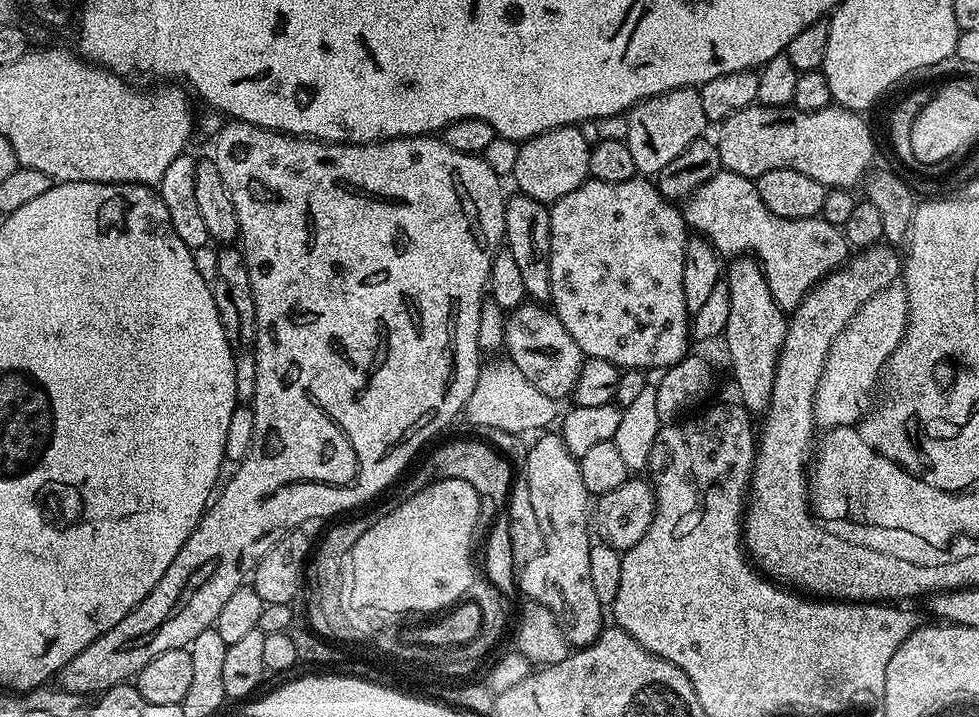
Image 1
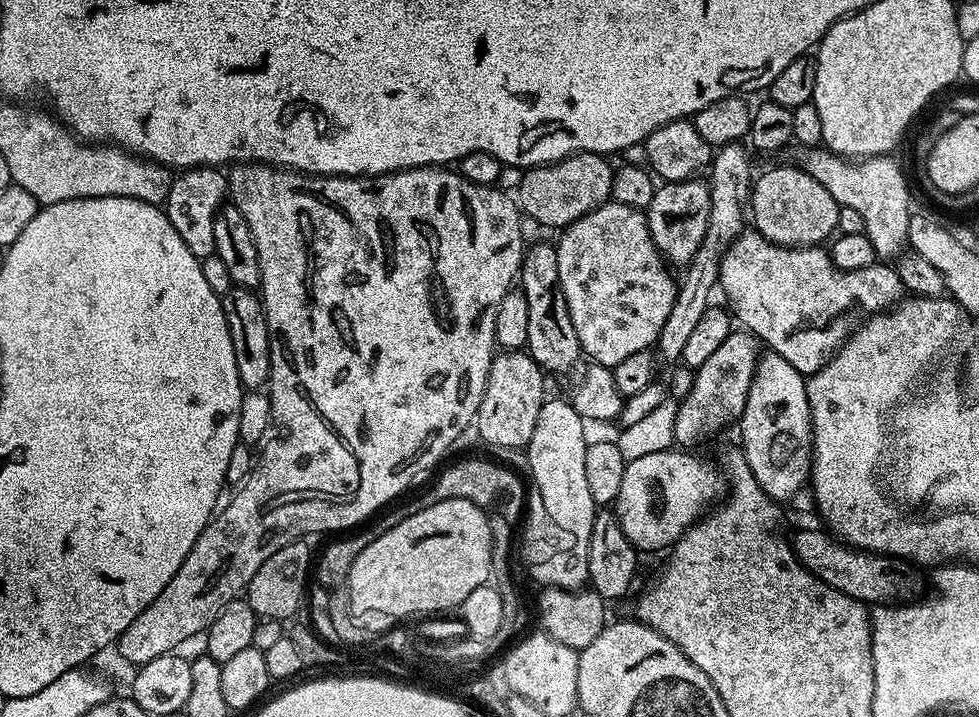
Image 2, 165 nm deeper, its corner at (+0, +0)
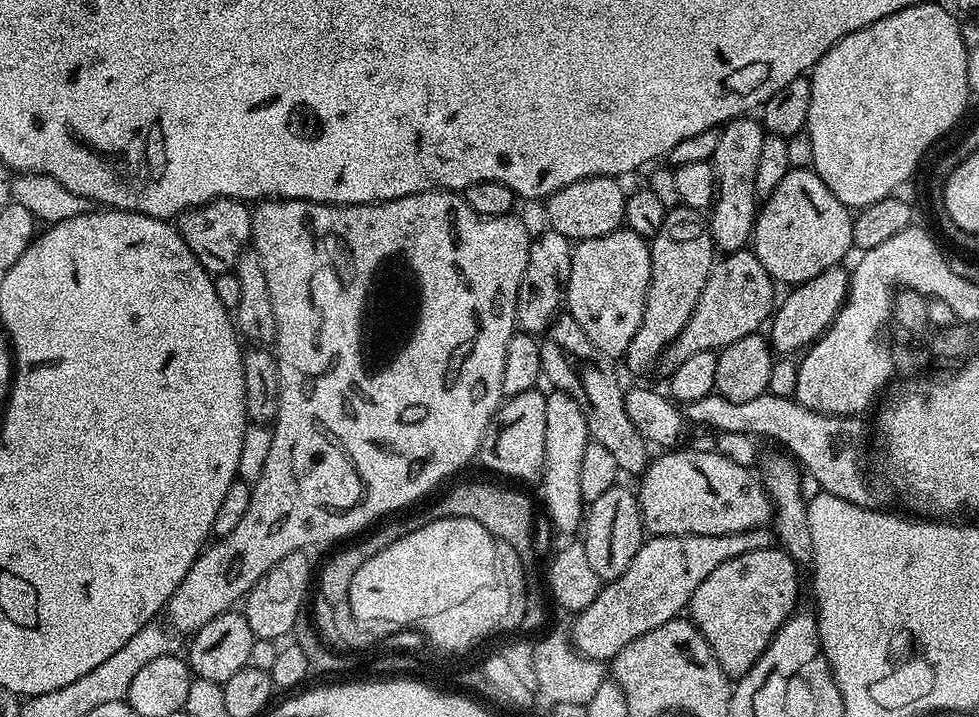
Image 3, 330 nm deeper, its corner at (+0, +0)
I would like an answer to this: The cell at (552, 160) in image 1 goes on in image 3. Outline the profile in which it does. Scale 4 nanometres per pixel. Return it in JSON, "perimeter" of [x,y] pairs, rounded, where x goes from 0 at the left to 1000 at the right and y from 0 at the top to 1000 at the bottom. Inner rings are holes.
{"perimeter":[[[604,245],[574,261],[557,278],[561,319],[572,325],[582,338],[602,335],[628,324],[634,317],[638,301],[639,265],[628,247]]]}

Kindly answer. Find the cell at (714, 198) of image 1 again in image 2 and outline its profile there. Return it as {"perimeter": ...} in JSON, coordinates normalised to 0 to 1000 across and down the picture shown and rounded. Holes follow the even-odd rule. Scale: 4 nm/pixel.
{"perimeter":[[[771,321],[757,324],[741,346],[740,357],[735,361],[733,402],[736,409],[740,406],[744,417],[743,428],[751,450],[771,469],[783,490],[799,494],[799,499],[803,499],[803,505],[807,505],[807,510],[811,510],[811,516],[823,527],[830,524],[874,462],[880,446],[878,435],[902,437],[918,425],[924,411],[921,393],[910,367],[896,365],[884,374],[861,379],[851,368],[849,356],[841,344],[799,346]]]}

